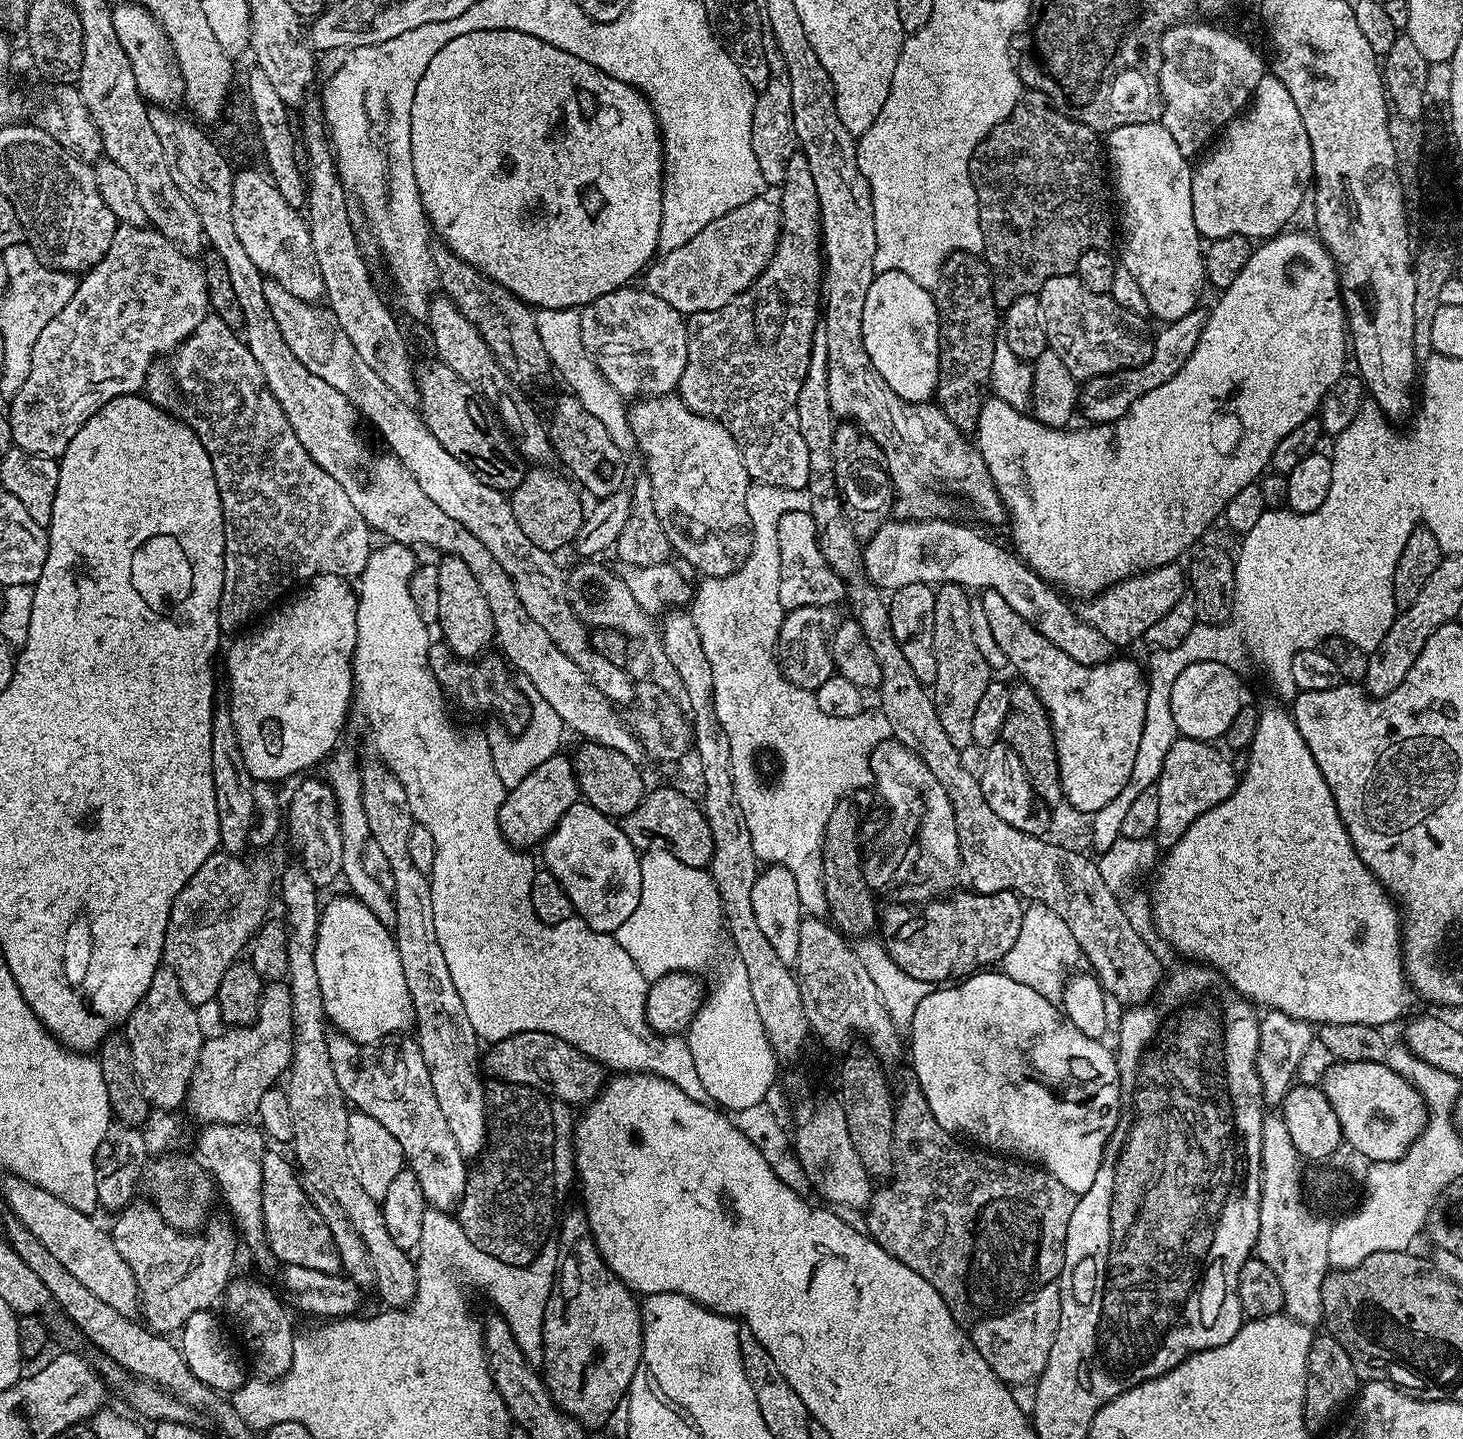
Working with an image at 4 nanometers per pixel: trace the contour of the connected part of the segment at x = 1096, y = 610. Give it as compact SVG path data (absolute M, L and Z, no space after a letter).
M1179 563L1163 564L1161 568L1153 568L1146 572L1141 572L1135 576L1128 576L1122 582L1118 582L1112 588L1107 588L1105 592L1100 593L1091 601L1092 604L1088 609L1082 612L1084 621L1090 626L1094 626L1100 631L1113 646L1120 644L1132 644L1135 640L1138 642L1144 640L1146 630L1158 622L1179 600L1185 599L1186 596L1186 572L1183 567L1179 568Z

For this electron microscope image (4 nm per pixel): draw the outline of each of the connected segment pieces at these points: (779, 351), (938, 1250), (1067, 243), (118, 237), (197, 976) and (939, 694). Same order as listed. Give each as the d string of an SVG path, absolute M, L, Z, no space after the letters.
M793 151L779 192L780 241L763 274L746 292L726 302L726 306L713 312L693 312L687 317L688 353L678 395L692 412L711 416L730 430L755 483L807 489L810 454L806 442L802 442L802 430L798 430L796 403L802 378L806 378L806 366L810 366L810 346L822 320L822 233L818 190L803 152Z
M911 1074L905 1076L905 1080L900 1084L900 1097L898 1094L894 1100L892 1174L887 1181L888 1189L877 1187L873 1191L872 1200L866 1209L866 1215L868 1215L866 1232L878 1246L885 1248L894 1258L898 1258L898 1262L910 1266L910 1270L922 1274L922 1278L926 1282L930 1282L930 1286L934 1286L934 1290L938 1290L938 1294L942 1294L942 1298L957 1324L971 1326L989 1314L996 1314L1007 1309L1004 1308L1007 1304L1019 1305L1025 1298L1031 1297L1036 1289L1059 1281L1060 1272L1064 1269L1066 1226L1070 1226L1070 1214L1074 1214L1078 1196L1077 1193L1066 1190L1066 1186L1062 1186L1062 1182L1058 1182L1058 1178L1054 1178L1039 1166L1029 1166L1027 1163L1017 1162L1015 1159L1005 1158L1000 1154L989 1154L984 1150L967 1152L966 1149L959 1148L956 1145L957 1137L942 1126L938 1126L934 1114L930 1114L930 1106L918 1086L916 1077Z
M1028 90L1021 95L1014 110L974 150L970 171L984 231L982 259L992 273L997 309L1009 308L1018 298L1039 293L1050 278L1073 275L1078 258L1086 250L1109 247L1112 212L1108 209L1109 189L1104 189L1106 164L1102 159L1101 137L1090 126L1064 115L1042 93Z
M121 223L117 227L114 238L108 244L104 257L93 268L89 268L87 272L83 273L82 279L77 283L74 290L74 298L70 298L70 302L66 302L66 306L62 306L62 314L58 314L58 318L54 318L54 322L50 322L50 326L46 326L46 330L42 330L38 342L34 342L34 358L30 358L30 375L26 378L26 382L22 382L22 390L18 390L18 394L14 394L14 398L7 405L8 409L6 409L8 424L12 428L12 442L15 447L21 448L21 450L30 454L59 458L63 456L66 446L70 446L74 434L78 434L78 430L82 430L85 422L99 408L106 406L106 402L110 402L119 396L130 396L139 393L143 389L144 382L148 379L148 371L155 363L153 361L156 354L165 353L167 355L174 352L175 348L186 337L194 334L198 322L202 322L204 317L209 315L210 305L204 269L197 261L195 264L192 260L195 259L189 253L181 250L171 240L168 240L163 233L152 226Z
M217 850L194 870L190 882L174 898L168 929L164 939L163 963L178 976L178 986L182 988L182 994L186 996L186 1002L193 1006L200 1004L212 1004L218 994L218 986L222 982L222 974L231 968L236 956L253 939L254 933L269 919L268 903L274 900L274 880L264 872L259 872L252 864L244 861L243 855L232 855L223 850Z
M941 584L936 588L934 598L934 658L938 662L938 674L936 680L930 685L932 703L936 706L938 722L942 722L942 730L946 730L946 738L961 750L967 749L972 743L970 730L974 723L974 710L981 700L982 694L986 694L986 686L994 678L994 671L987 664L986 658L978 646L978 636L972 629L972 604L968 601L969 593L959 584Z

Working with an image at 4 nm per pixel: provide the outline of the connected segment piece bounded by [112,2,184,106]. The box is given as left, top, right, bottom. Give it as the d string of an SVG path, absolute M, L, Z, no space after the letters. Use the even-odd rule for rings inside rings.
M138 2L120 5L117 3L112 9L112 17L114 32L118 34L120 45L130 58L130 70L134 70L134 82L138 82L141 96L156 106L179 105L184 99L184 83L162 26Z

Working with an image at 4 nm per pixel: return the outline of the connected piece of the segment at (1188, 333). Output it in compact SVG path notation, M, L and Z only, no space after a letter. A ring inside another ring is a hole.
M1200 308L1193 309L1190 314L1182 318L1165 323L1164 328L1154 336L1152 345L1152 357L1142 366L1127 368L1121 372L1111 372L1105 376L1095 376L1093 380L1083 381L1078 392L1078 408L1084 411L1085 421L1092 424L1113 424L1118 418L1122 418L1150 390L1158 390L1162 382L1170 382L1182 366L1186 366L1186 358L1193 353L1194 347L1198 344L1202 330L1205 328L1207 313Z

